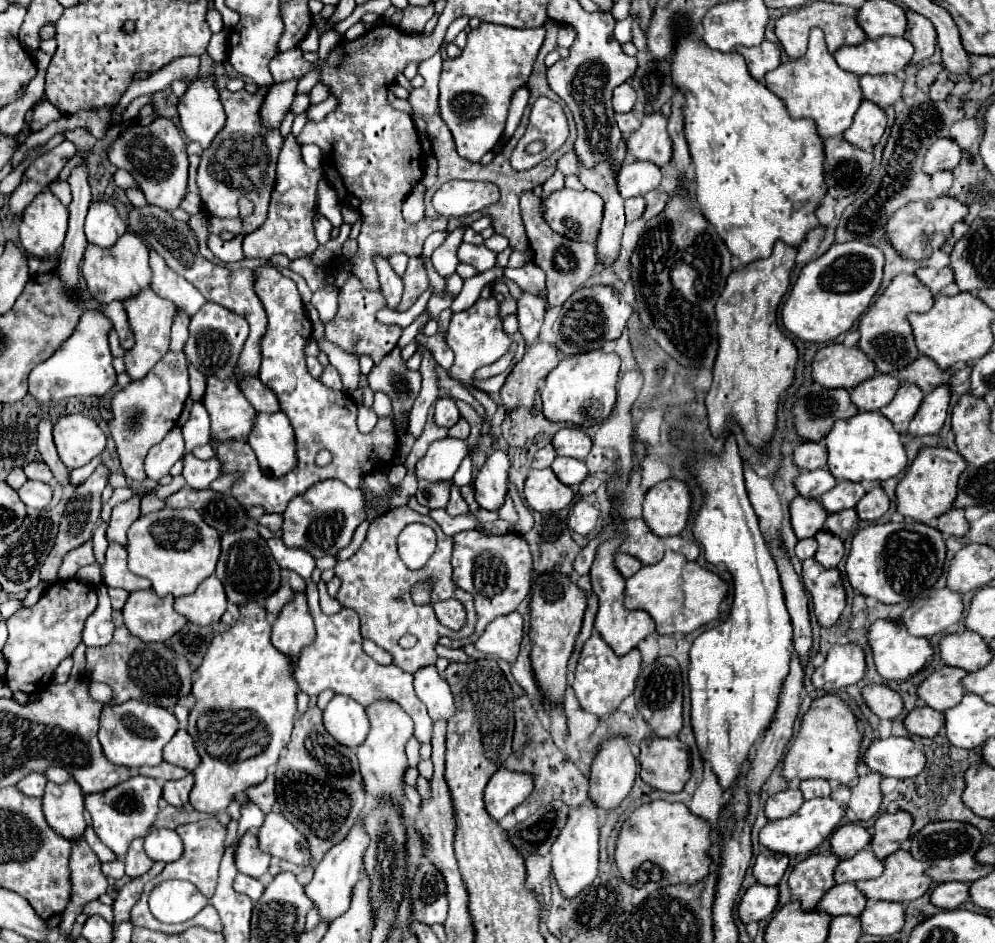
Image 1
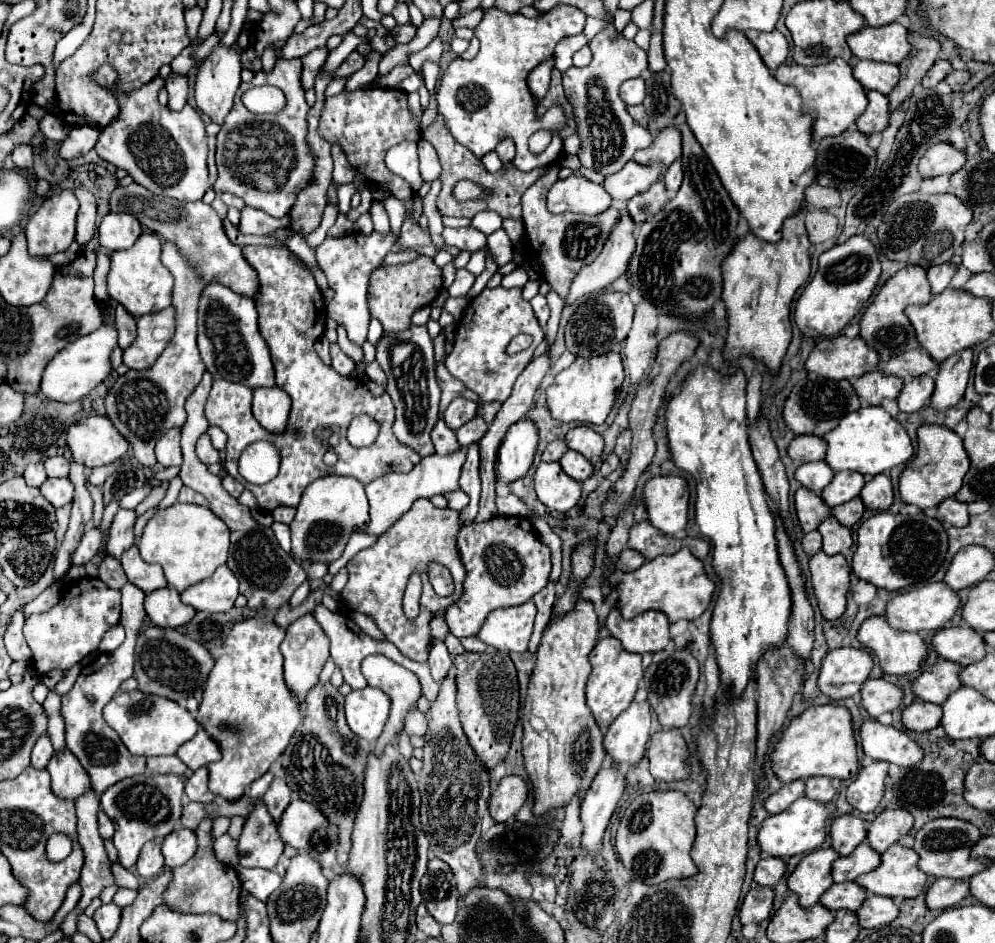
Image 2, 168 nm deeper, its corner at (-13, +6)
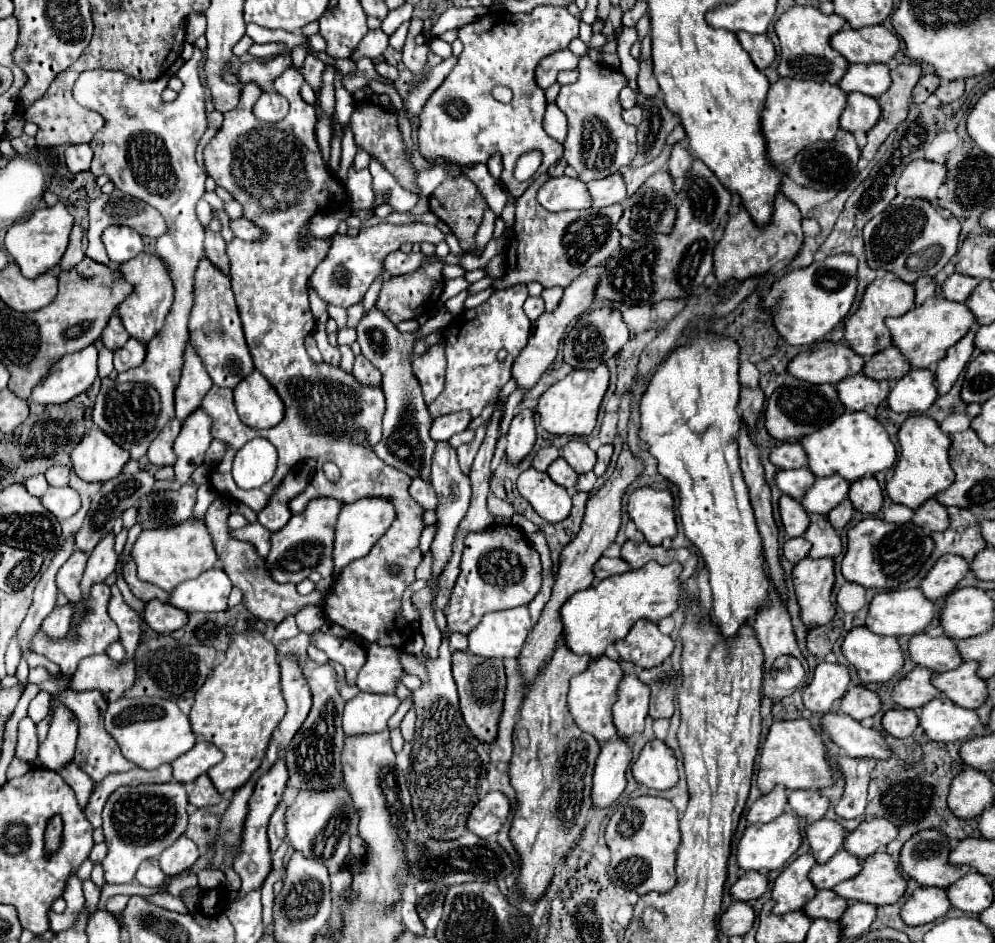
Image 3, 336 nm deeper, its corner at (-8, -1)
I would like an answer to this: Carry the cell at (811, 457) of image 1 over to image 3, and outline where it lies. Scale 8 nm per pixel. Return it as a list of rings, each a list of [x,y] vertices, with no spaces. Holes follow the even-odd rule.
[[[780,443],[770,451],[770,463],[780,469],[798,469],[808,461],[800,443]]]

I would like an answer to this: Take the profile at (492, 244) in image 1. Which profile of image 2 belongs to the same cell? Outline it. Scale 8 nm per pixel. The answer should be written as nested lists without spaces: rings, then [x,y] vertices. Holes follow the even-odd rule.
[[[497,230],[493,234],[487,236],[487,242],[489,242],[489,248],[491,248],[491,254],[495,258],[495,262],[499,266],[505,266],[507,262],[513,260],[513,244],[509,240],[509,236],[505,234],[505,230]]]

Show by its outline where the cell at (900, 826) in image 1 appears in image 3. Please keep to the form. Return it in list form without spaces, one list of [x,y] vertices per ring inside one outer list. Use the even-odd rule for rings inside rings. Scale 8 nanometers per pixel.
[[[872,819],[872,821],[862,821],[848,837],[844,843],[844,849],[852,853],[858,859],[866,859],[872,855],[876,849],[886,847],[894,837],[898,835],[898,829],[894,823],[886,819]]]

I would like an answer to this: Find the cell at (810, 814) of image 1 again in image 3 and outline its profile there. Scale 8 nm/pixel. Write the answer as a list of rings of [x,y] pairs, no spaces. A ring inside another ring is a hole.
[[[784,813],[776,817],[774,821],[766,825],[750,825],[746,827],[744,835],[740,837],[736,845],[736,863],[742,871],[758,871],[758,873],[768,873],[782,869],[786,861],[792,857],[792,853],[800,847],[802,835],[800,835],[800,817],[796,813]]]

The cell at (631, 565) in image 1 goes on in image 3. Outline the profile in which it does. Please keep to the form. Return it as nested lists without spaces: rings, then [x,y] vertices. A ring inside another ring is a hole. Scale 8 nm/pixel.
[[[602,557],[598,559],[598,563],[594,565],[594,579],[596,581],[602,581],[606,577],[612,577],[612,575],[620,575],[624,571],[628,571],[628,563],[624,559],[608,559],[608,557]]]

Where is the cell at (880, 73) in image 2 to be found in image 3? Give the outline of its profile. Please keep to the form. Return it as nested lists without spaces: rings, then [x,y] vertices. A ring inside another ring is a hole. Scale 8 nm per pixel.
[[[852,63],[838,85],[846,93],[858,91],[858,93],[864,93],[864,95],[878,99],[890,87],[890,83],[892,81],[890,81],[890,73],[888,73],[888,65]]]

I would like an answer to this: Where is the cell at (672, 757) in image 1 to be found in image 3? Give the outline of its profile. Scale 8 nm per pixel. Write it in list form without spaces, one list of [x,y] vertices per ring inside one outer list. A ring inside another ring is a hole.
[[[654,739],[644,745],[638,759],[632,763],[632,775],[638,783],[664,791],[676,785],[678,771],[676,771],[676,757],[670,753],[670,749]]]

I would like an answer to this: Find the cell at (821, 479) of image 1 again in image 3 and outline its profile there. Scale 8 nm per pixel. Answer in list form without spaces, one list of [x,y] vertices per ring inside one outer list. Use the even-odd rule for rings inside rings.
[[[800,467],[800,469],[792,469],[792,471],[778,471],[774,475],[774,483],[776,487],[784,493],[790,495],[792,499],[800,499],[816,481],[816,477],[812,475],[812,471],[808,467]]]

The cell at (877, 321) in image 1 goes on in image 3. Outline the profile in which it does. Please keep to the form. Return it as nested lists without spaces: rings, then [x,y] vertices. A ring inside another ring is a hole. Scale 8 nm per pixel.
[[[884,273],[882,277],[876,277],[864,291],[862,301],[858,305],[858,311],[854,315],[850,315],[844,323],[844,341],[846,345],[856,351],[858,355],[862,355],[864,359],[872,357],[876,351],[882,351],[886,347],[892,345],[890,341],[890,333],[888,327],[884,325],[886,317],[900,317],[906,311],[910,311],[914,307],[914,287],[904,281],[900,281],[896,275],[892,273]]]

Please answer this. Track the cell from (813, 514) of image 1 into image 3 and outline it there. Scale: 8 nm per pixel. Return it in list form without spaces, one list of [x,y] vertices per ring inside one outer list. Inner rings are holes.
[[[788,495],[780,497],[780,519],[788,537],[800,537],[810,525],[808,513],[802,511],[800,503],[796,499],[790,499]]]

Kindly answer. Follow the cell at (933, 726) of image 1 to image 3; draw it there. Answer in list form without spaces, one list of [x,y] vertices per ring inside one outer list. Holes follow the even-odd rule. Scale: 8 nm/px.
[[[894,707],[894,709],[886,711],[882,717],[882,729],[888,735],[898,737],[898,739],[910,737],[916,727],[918,727],[918,715],[916,715],[916,711],[910,711],[910,709]]]

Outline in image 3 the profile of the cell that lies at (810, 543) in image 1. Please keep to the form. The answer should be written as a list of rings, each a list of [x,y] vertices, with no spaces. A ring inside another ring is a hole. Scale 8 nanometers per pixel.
[[[794,537],[794,539],[788,539],[782,547],[782,553],[784,557],[794,565],[798,563],[800,559],[804,559],[810,551],[810,543],[804,539],[804,537]]]

